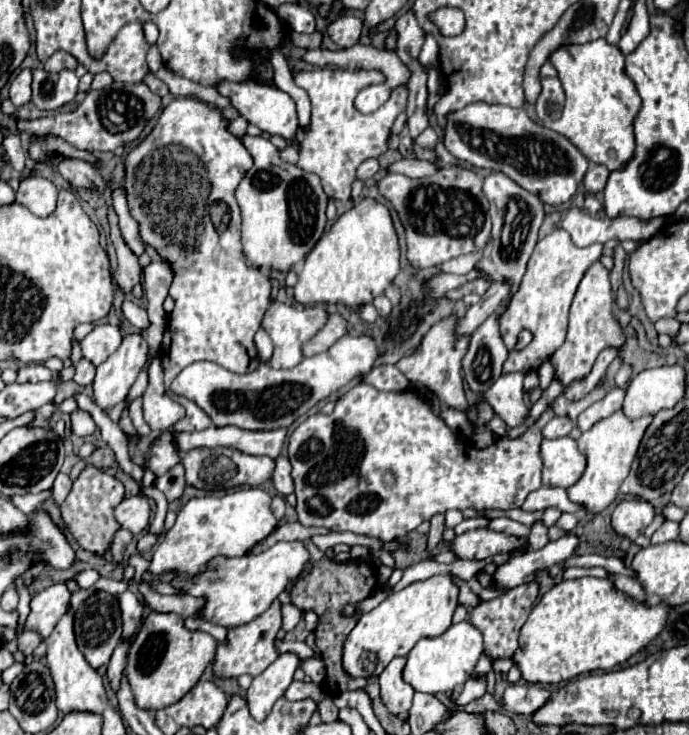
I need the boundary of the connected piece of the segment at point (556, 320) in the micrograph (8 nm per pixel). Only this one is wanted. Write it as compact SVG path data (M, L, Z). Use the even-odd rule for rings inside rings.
M554 229L550 235L538 241L530 257L522 285L514 295L514 299L510 301L506 315L502 315L500 333L508 347L508 360L503 365L504 374L536 371L564 343L566 329L568 329L568 309L578 289L578 283L582 281L588 267L600 259L602 249L604 249L602 243L576 247L564 229ZM522 329L532 333L532 341L522 351L516 351L518 333Z

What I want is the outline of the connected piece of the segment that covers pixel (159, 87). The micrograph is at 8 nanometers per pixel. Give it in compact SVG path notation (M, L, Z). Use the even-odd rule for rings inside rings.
M148 73L148 75L146 75L144 83L146 83L146 85L150 87L150 91L154 91L156 95L160 95L160 97L168 95L168 87L166 87L166 83L162 83L160 79L156 79L152 73Z

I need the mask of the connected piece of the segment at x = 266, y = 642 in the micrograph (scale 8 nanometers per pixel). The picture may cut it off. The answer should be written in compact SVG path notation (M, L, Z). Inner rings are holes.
M276 599L266 609L266 613L262 613L252 623L242 625L242 627L234 627L234 629L228 629L226 641L224 643L218 643L218 647L216 647L216 655L214 655L214 661L212 661L214 677L230 679L230 677L240 677L244 673L248 673L248 675L262 673L280 655L278 649L276 649L276 645L274 645L276 633L278 633L280 627L282 627L282 609L280 609L280 601Z

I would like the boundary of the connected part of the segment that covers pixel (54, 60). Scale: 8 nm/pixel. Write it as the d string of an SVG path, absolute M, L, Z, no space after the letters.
M56 51L56 53L44 63L44 69L46 69L48 73L58 73L58 71L62 71L62 69L74 71L76 67L78 67L78 61L76 61L70 53L66 53L66 51Z

